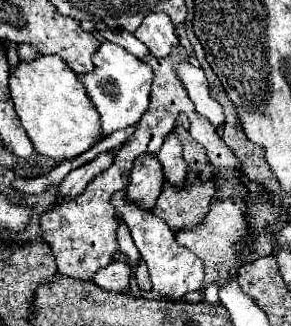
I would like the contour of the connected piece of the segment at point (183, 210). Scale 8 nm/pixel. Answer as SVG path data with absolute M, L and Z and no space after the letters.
M193 182L183 188L163 186L161 196L153 208L157 218L165 220L171 230L189 230L189 226L205 222L205 212L209 212L211 198L215 196L213 182Z

